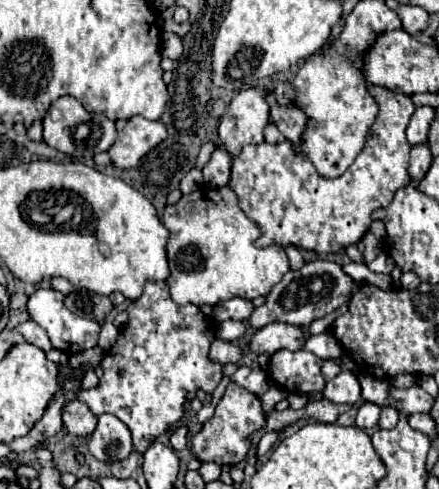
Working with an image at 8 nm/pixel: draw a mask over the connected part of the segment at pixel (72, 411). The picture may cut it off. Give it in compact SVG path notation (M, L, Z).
M71 401L63 409L63 425L73 435L79 437L91 435L95 431L95 421L97 417L91 413L91 409L87 409L87 405L83 405L83 401Z

